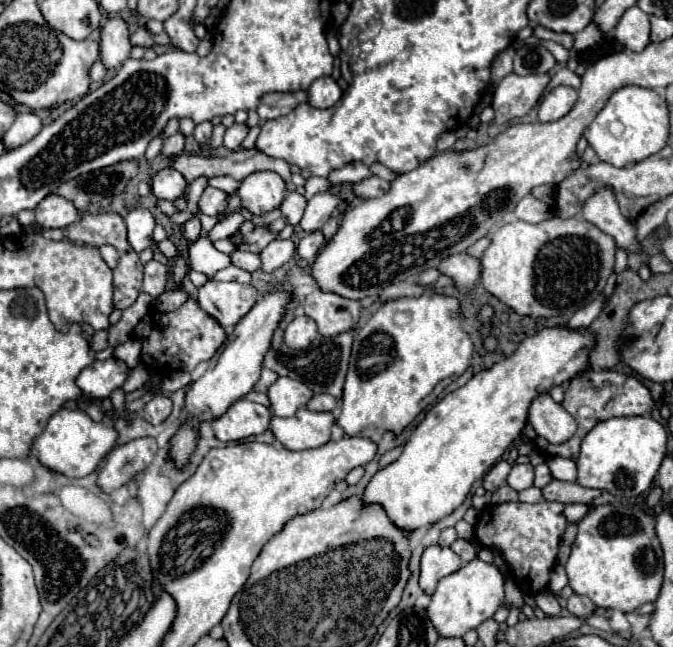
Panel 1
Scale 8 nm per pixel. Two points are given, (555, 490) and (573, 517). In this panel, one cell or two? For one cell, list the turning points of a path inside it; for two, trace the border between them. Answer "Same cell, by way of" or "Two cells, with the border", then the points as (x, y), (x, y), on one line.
Two cells, with the border (565, 506), (568, 506), (572, 503), (581, 503), (590, 507)

